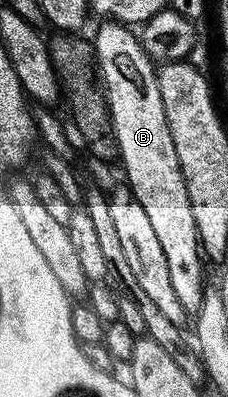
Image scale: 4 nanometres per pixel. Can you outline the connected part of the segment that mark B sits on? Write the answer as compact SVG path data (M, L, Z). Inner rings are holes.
M105 19L100 22L97 37L92 38L95 54L95 69L103 86L105 103L109 107L109 118L113 124L113 135L117 141L119 164L125 168L128 188L132 189L135 199L143 203L143 211L151 218L151 227L163 246L163 255L167 255L167 275L171 275L171 291L175 291L179 303L183 303L186 314L196 314L207 288L205 273L201 270L203 252L197 240L195 215L191 215L191 203L187 195L187 187L183 179L183 171L179 167L179 155L175 151L175 143L171 139L171 131L167 127L167 119L163 111L163 95L159 95L157 69L141 45L140 36L130 26L120 21Z

